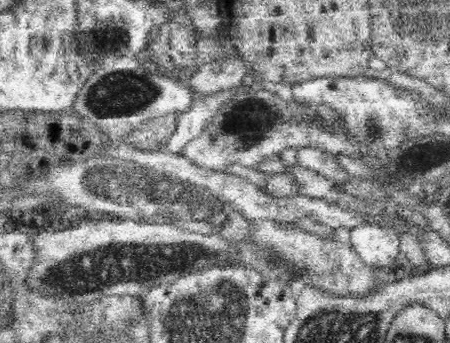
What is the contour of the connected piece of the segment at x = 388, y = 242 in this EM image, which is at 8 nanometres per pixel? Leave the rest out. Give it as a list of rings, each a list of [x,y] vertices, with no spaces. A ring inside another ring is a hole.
[[[367,223],[350,232],[353,250],[369,266],[388,266],[396,260],[401,242],[392,228]]]

